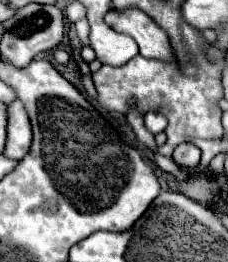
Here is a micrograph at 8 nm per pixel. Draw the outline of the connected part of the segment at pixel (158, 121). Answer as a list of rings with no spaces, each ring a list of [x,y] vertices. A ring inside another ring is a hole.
[[[149,111],[149,113],[145,115],[145,127],[147,127],[153,135],[157,135],[157,133],[165,131],[165,127],[167,127],[167,117],[161,115],[161,113],[157,113],[157,111]]]

